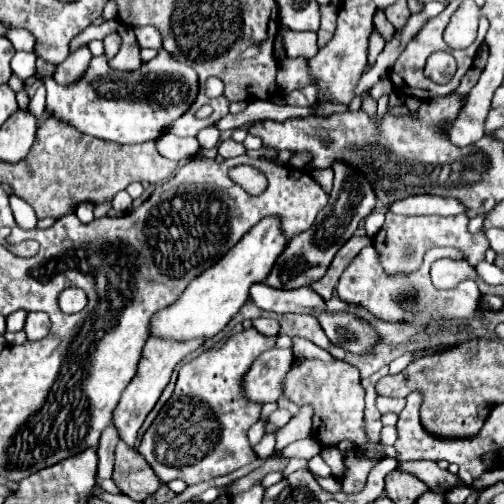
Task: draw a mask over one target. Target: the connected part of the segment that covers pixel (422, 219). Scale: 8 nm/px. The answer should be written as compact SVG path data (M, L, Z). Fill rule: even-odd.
M386 212L386 222L382 226L382 230L374 236L374 248L380 252L382 258L382 268L390 274L404 270L404 272L412 272L420 266L422 256L426 254L426 250L434 248L434 246L452 246L456 250L460 250L468 264L476 266L482 258L484 258L484 250L488 248L488 240L484 236L474 236L468 232L468 218L464 214L458 216L396 216L392 212Z

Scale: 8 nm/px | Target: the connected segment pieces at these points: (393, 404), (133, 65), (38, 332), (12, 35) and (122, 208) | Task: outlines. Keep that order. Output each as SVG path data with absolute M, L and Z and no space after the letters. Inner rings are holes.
M378 396L376 398L376 406L378 406L378 410L382 414L386 414L386 412L400 414L404 410L404 404L406 404L404 398L386 398L386 396Z
M118 26L118 34L122 36L122 48L110 60L110 66L116 70L122 70L122 72L132 72L142 66L140 56L138 56L138 42L136 42L134 30L126 28L126 26Z
M30 312L28 318L26 318L26 326L24 326L24 332L28 336L28 340L40 340L48 334L48 328L50 328L50 320L48 320L48 314L44 312Z
M22 28L22 30L12 30L12 32L8 32L8 40L14 42L14 48L16 48L16 50L26 50L26 52L34 52L34 50L36 50L34 34L26 32L24 28Z
M126 190L118 192L114 198L112 198L112 208L118 210L118 212L130 212L132 210L132 198Z

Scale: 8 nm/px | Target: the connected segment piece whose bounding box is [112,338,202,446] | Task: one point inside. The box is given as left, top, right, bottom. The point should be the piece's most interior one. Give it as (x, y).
(159, 357)

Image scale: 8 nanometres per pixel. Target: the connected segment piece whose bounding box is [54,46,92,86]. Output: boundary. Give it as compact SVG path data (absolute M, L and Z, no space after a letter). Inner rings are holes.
M86 46L78 48L76 52L72 52L62 64L56 66L56 72L54 72L54 80L62 86L70 86L74 84L76 80L80 80L84 76L84 72L88 70L88 64L92 60L92 54Z

